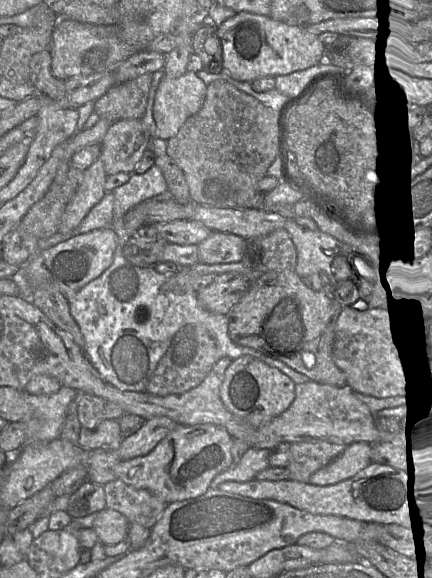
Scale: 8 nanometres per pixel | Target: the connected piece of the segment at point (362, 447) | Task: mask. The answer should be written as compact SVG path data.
M367 442L347 445L328 465L313 473L308 483L324 486L352 477L371 463L371 452L372 444Z

